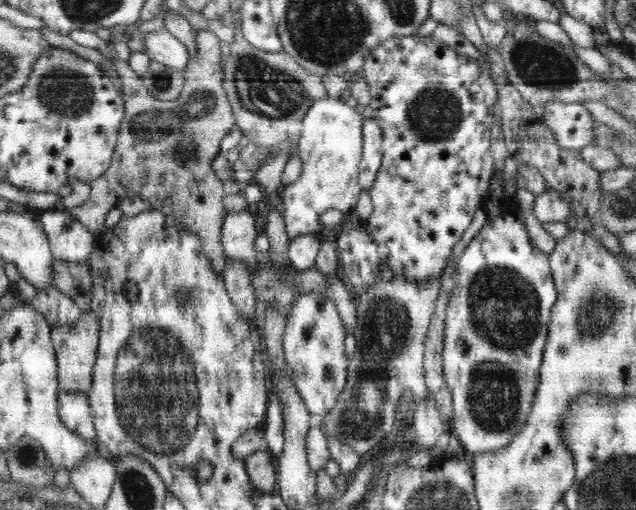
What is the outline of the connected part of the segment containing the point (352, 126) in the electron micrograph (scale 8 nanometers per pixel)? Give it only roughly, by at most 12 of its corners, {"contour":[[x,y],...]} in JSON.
{"contour":[[326,95],[301,120],[290,240],[348,216],[362,189],[363,117]]}

